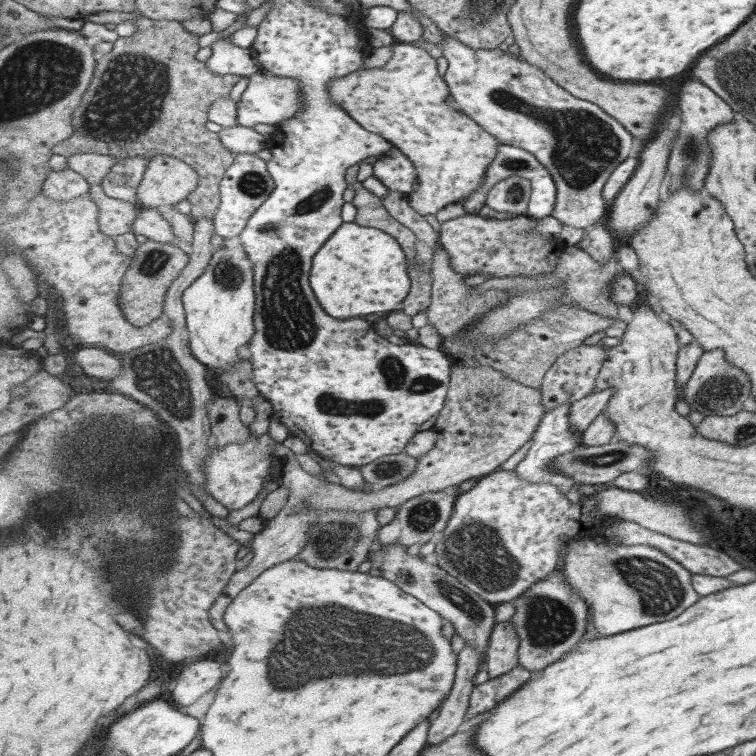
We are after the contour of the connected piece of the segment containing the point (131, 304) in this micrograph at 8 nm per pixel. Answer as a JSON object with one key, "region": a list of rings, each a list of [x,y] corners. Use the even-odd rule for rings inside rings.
{"region":[[[148,239],[137,249],[132,257],[133,264],[129,266],[129,272],[125,274],[122,284],[121,304],[123,312],[129,322],[137,328],[145,328],[165,315],[165,296],[176,278],[189,264],[189,254],[185,254],[175,244],[161,243]]]}

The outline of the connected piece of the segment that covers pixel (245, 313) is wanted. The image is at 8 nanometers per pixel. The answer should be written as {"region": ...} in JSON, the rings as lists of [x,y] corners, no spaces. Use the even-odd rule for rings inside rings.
{"region":[[[245,244],[215,249],[201,278],[183,294],[192,356],[208,368],[229,371],[242,364],[239,348],[256,334],[256,273]]]}

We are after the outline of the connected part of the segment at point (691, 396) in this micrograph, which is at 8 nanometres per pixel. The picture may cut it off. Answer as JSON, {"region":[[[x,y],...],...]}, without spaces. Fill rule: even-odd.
{"region":[[[715,349],[700,358],[696,372],[689,380],[682,397],[692,410],[707,416],[734,416],[741,413],[745,399],[749,398],[752,386],[745,372],[728,361],[725,350]]]}

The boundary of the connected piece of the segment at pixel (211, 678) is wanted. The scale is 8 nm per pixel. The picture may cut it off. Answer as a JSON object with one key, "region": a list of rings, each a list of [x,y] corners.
{"region":[[[205,659],[189,664],[174,677],[172,698],[179,706],[191,706],[201,696],[211,692],[227,675],[225,663]]]}

